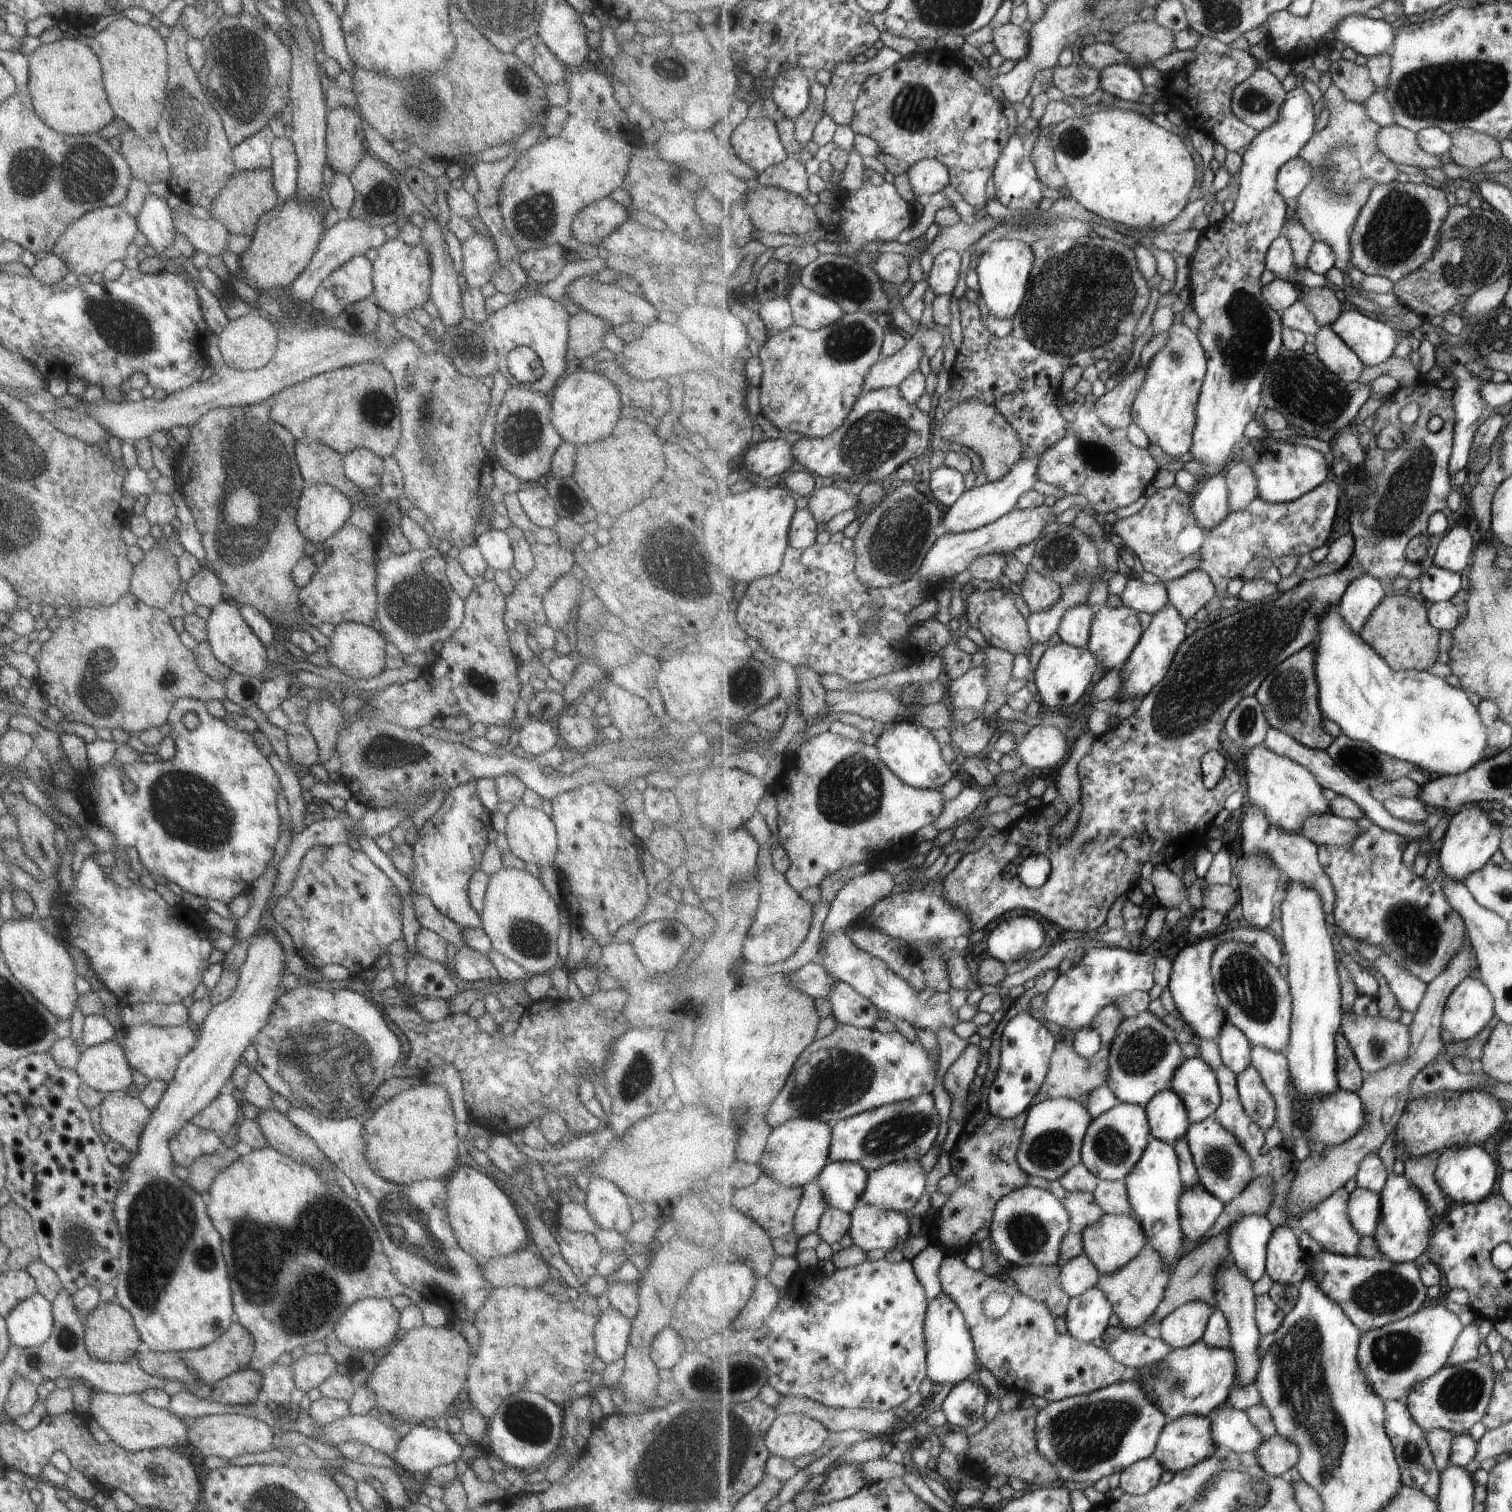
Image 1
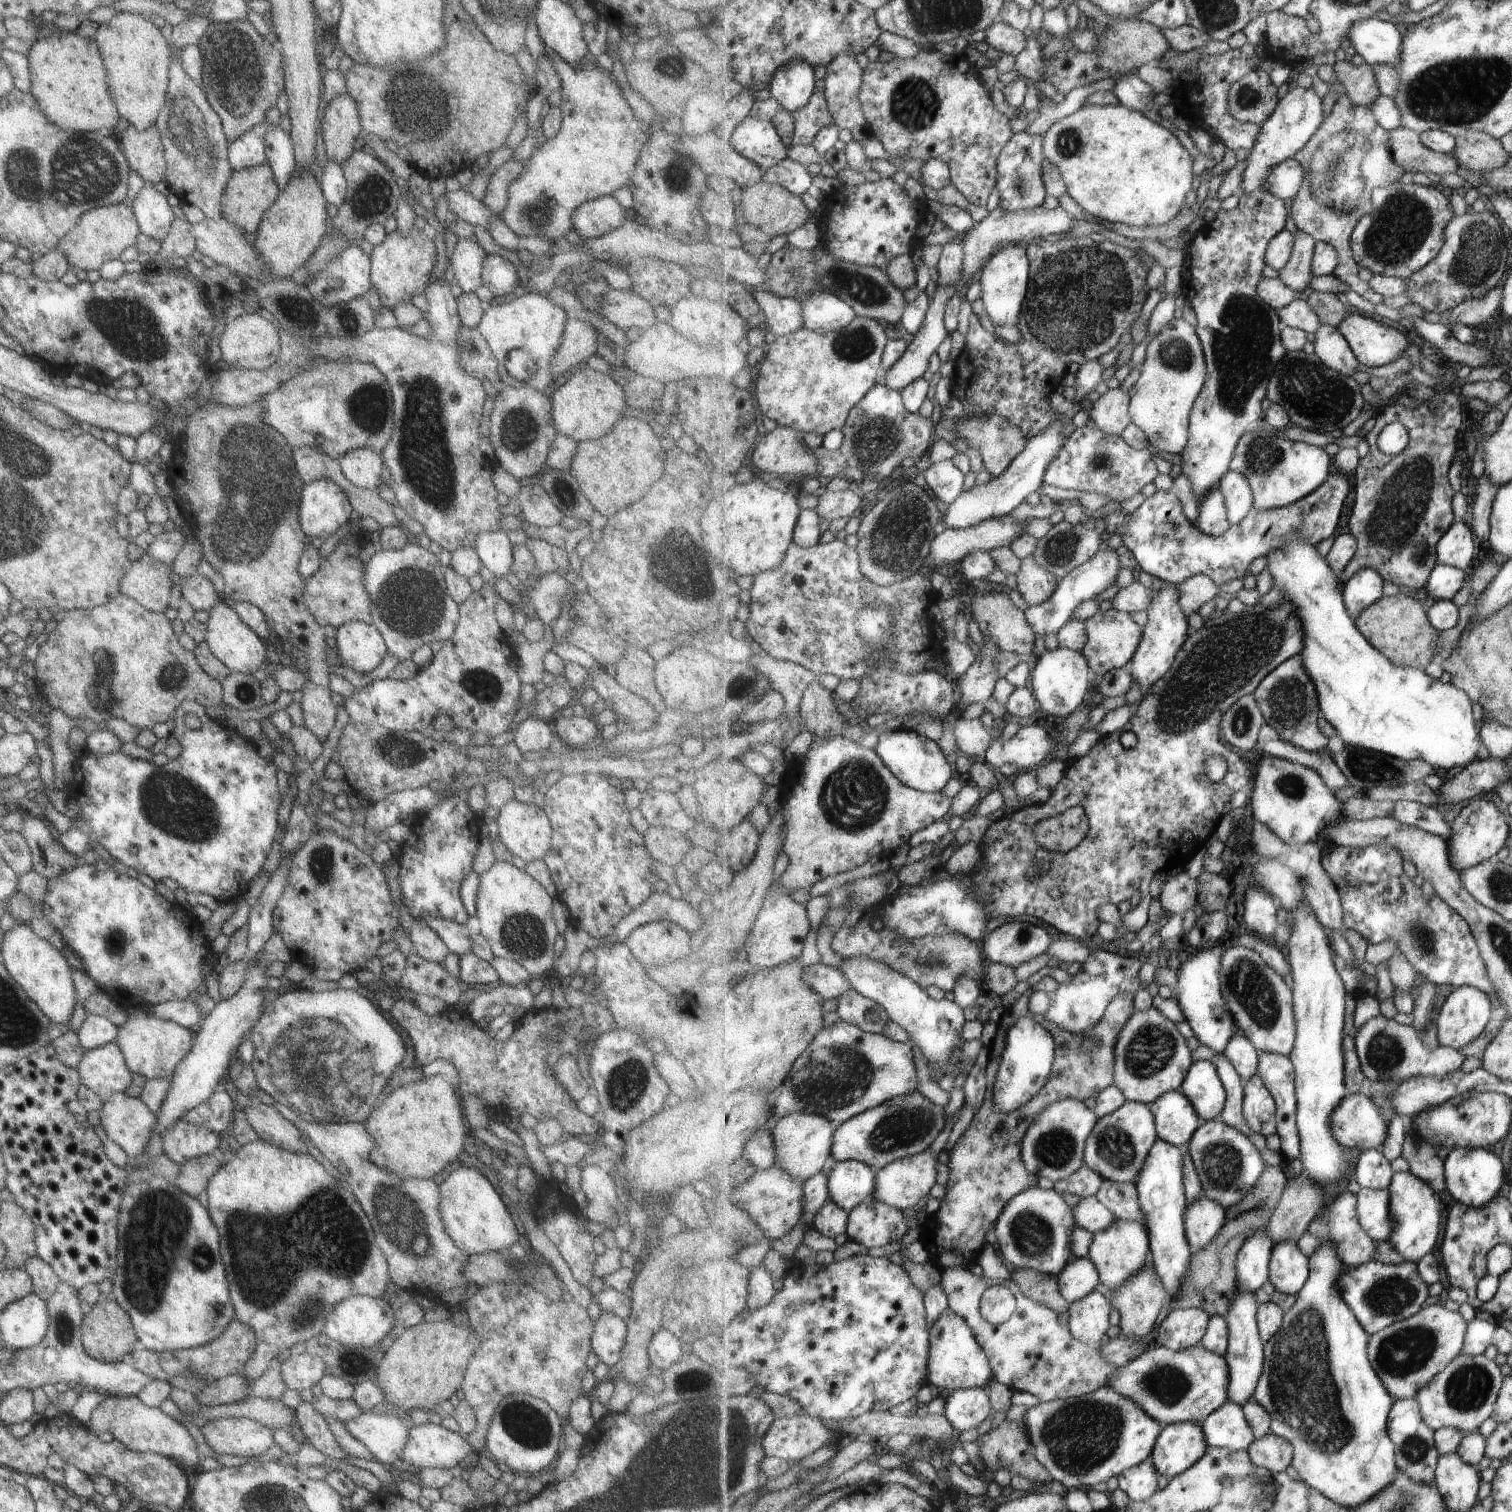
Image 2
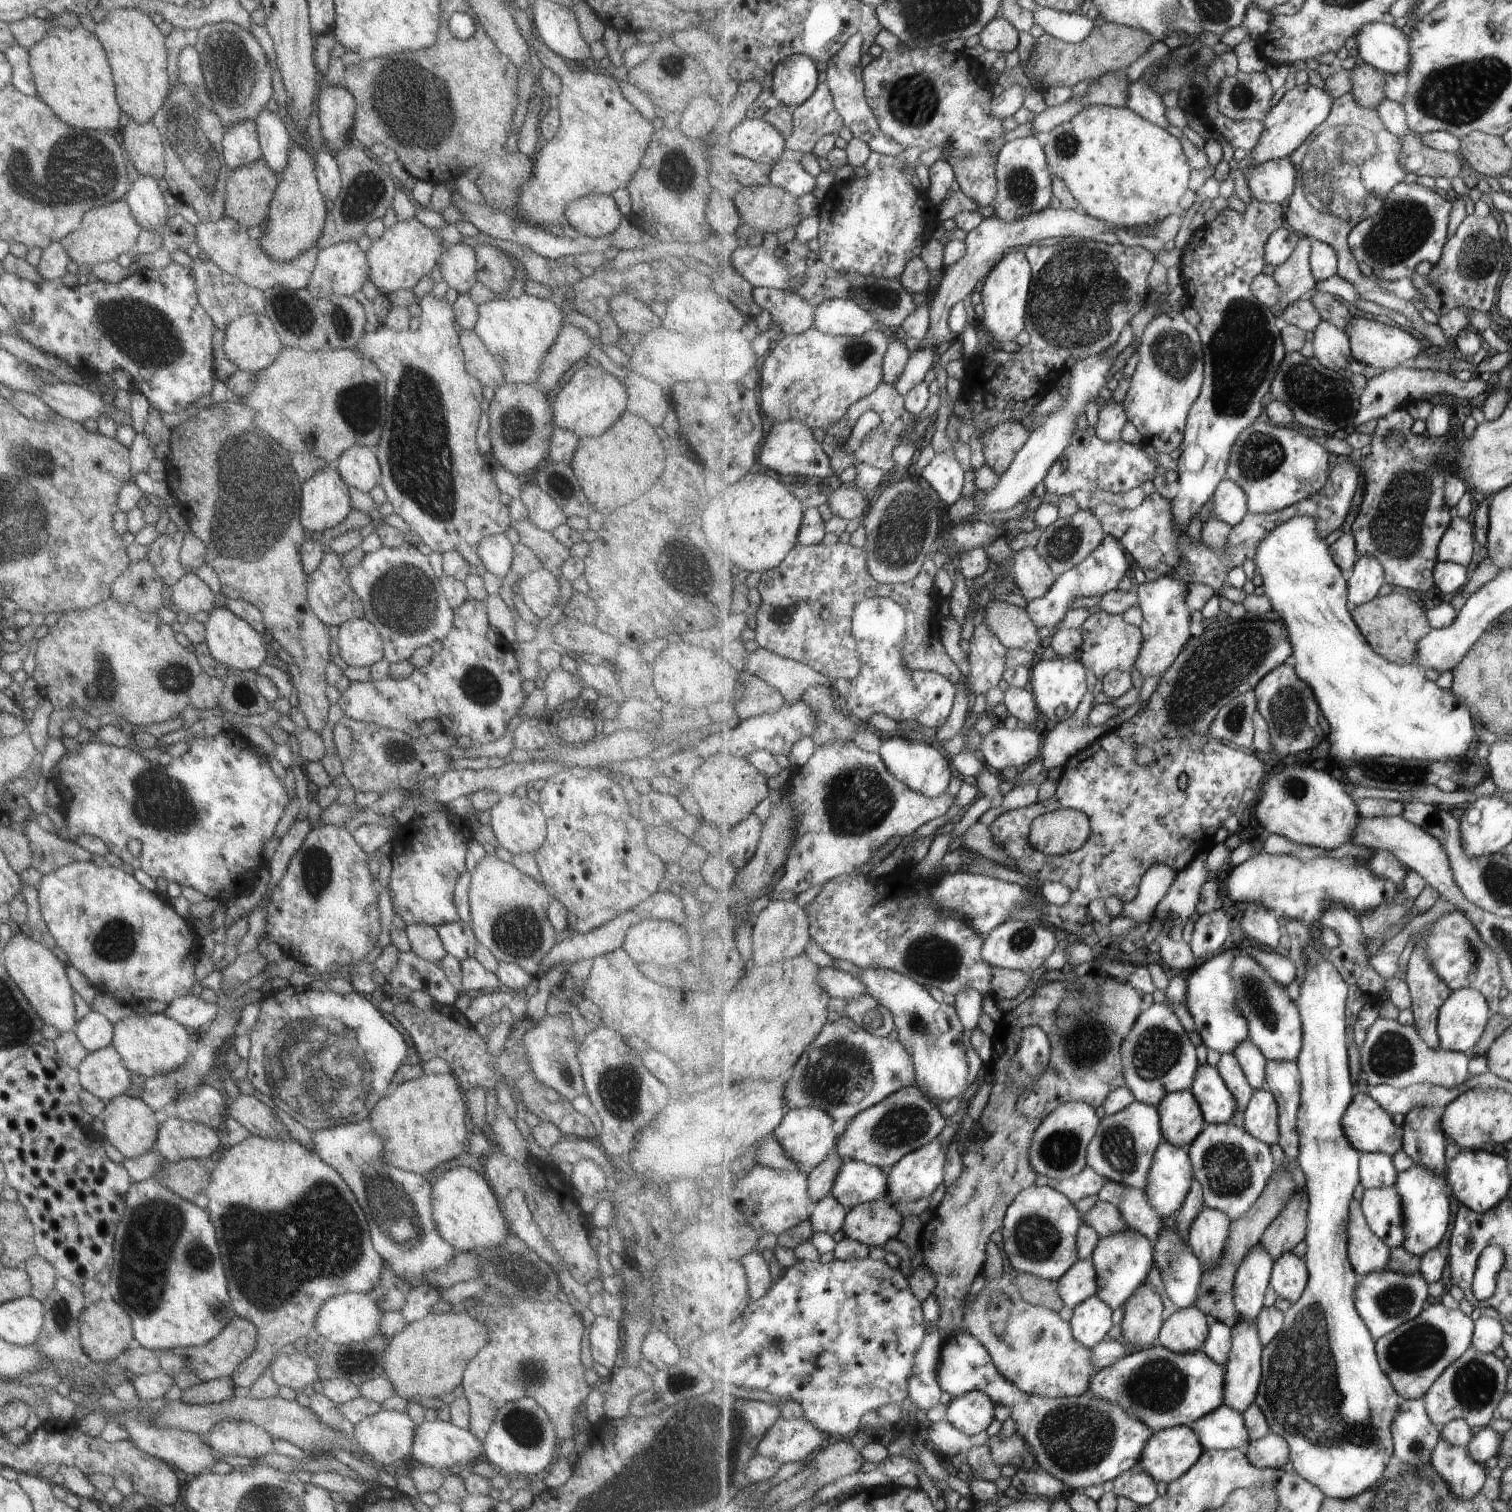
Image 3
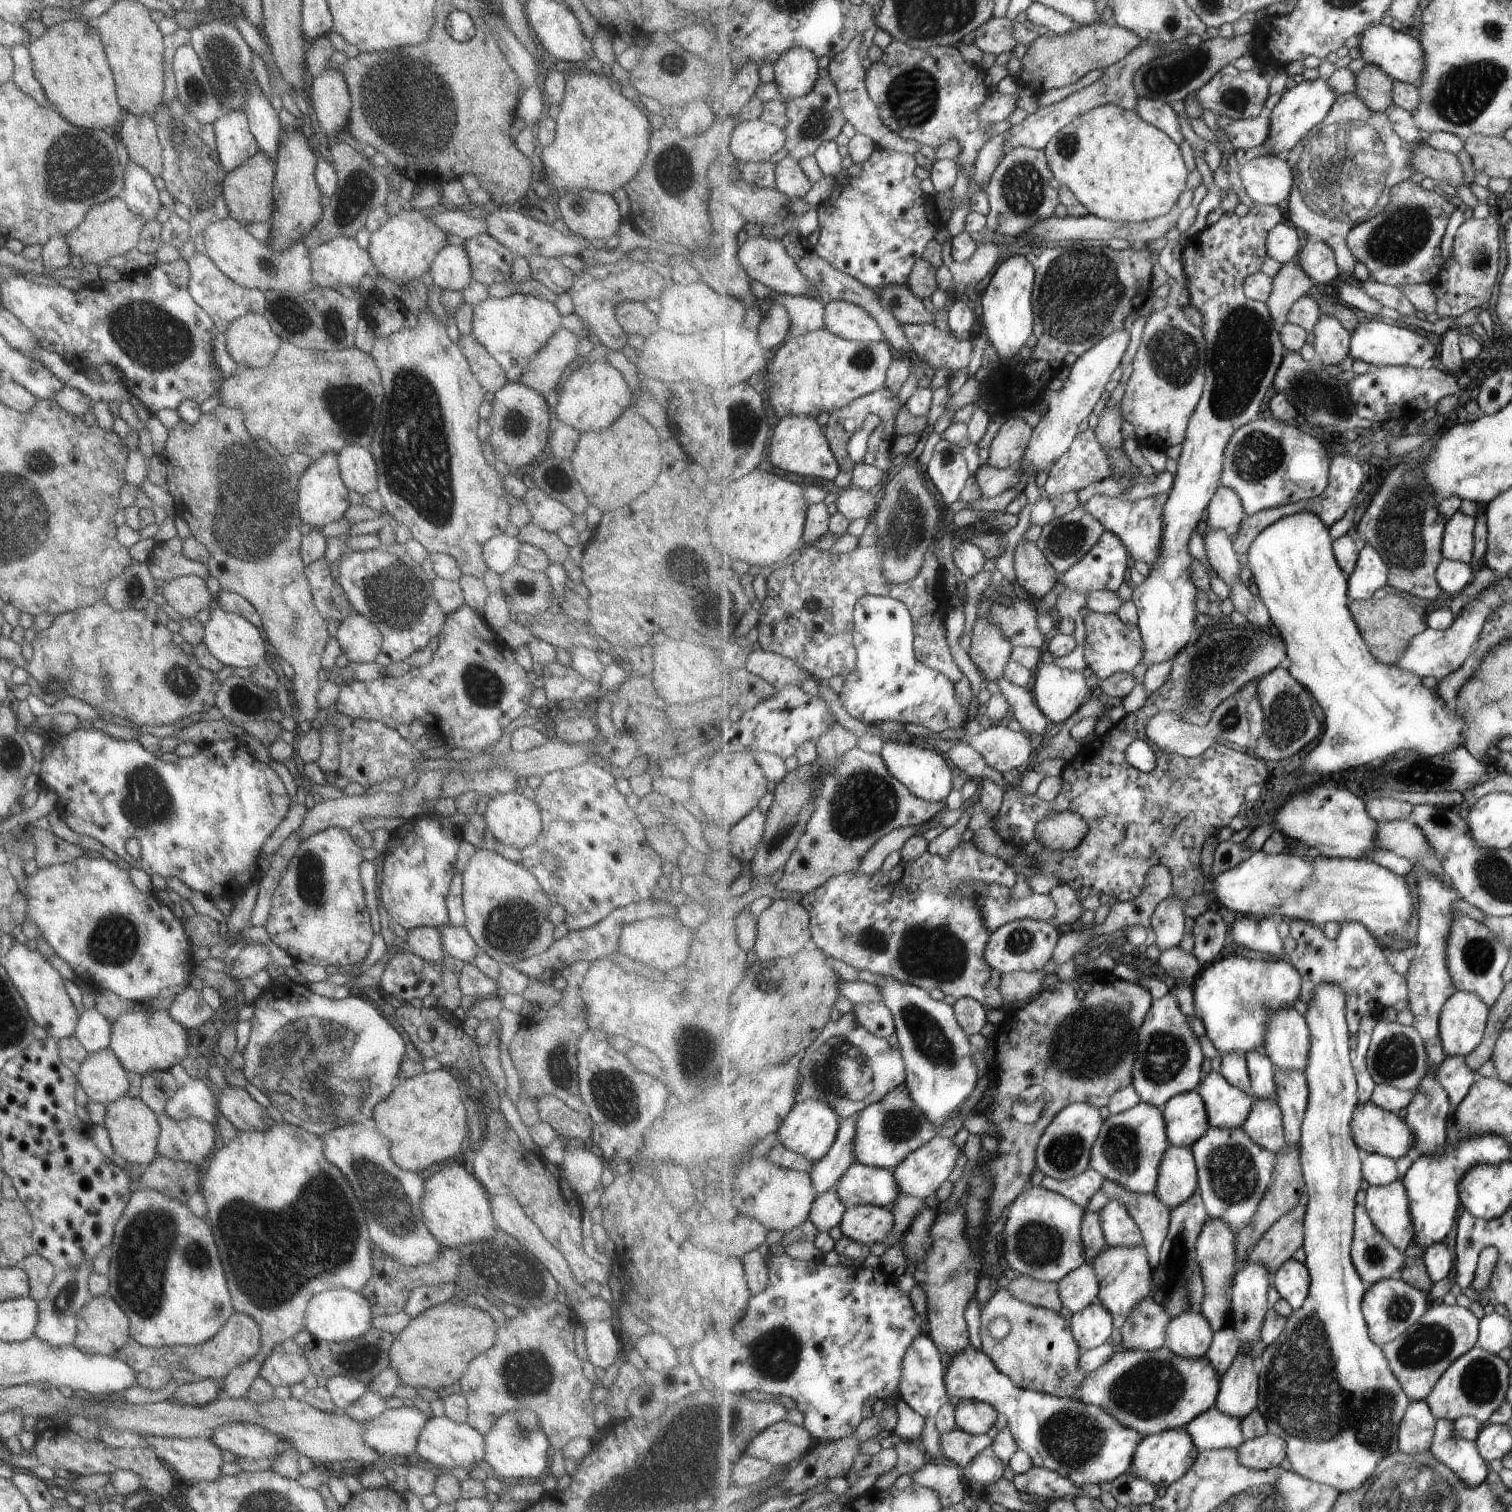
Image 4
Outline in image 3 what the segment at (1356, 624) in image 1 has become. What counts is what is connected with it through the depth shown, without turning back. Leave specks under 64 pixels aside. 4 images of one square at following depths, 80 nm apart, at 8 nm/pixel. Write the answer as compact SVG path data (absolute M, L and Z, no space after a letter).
M1359 553L1357 564L1348 575L1348 601L1352 608L1377 598L1386 582L1382 562L1375 555Z

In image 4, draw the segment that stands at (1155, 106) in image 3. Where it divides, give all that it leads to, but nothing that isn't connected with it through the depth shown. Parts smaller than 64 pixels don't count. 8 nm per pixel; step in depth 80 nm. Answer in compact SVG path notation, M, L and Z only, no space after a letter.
M1139 98L1137 113L1144 118L1145 122L1163 130L1167 133L1177 146L1185 141L1181 126L1179 126L1179 116L1173 110L1173 106L1163 100L1149 100L1149 98Z

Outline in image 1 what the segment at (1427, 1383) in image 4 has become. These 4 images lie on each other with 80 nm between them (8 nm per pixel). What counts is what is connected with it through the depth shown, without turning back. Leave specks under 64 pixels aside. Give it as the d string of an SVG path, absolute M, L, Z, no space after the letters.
M1430 1303L1428 1307L1421 1308L1404 1319L1364 1332L1360 1340L1358 1359L1368 1377L1368 1384L1386 1401L1395 1399L1407 1402L1407 1397L1417 1385L1446 1366L1449 1355L1456 1347L1458 1336L1465 1327L1458 1314L1441 1305Z

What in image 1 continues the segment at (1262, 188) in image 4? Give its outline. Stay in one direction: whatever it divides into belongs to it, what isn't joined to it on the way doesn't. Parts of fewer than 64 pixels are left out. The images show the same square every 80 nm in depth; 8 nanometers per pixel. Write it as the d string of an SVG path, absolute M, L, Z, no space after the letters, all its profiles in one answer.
M1299 155L1280 168L1278 188L1287 200L1295 200L1311 184L1313 177L1314 166Z

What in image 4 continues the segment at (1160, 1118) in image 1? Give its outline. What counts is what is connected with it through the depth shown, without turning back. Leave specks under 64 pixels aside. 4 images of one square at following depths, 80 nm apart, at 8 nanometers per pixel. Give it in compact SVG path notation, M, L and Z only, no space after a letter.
M1199 1092L1174 1096L1163 1112L1171 1145L1192 1148L1211 1128L1207 1104Z

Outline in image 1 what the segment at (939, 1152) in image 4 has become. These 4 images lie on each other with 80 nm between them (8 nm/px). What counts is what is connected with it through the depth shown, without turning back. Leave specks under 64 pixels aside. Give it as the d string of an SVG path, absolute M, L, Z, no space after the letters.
M897 1161L869 1175L865 1199L870 1205L909 1213L927 1190L927 1174L919 1161Z

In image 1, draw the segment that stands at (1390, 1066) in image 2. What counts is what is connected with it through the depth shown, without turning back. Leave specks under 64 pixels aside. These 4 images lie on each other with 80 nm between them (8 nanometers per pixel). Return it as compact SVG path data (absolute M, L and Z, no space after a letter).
M1351 1010L1344 1014L1340 1032L1349 1041L1365 1073L1374 1073L1379 1069L1391 1066L1395 1061L1402 1061L1408 1057L1410 1030L1400 1021L1390 1021L1381 1016L1357 1015Z

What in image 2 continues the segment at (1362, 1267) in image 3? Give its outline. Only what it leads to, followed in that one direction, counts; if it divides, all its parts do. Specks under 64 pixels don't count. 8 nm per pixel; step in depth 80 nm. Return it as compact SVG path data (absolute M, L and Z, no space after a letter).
M1343 1191L1335 1198L1332 1207L1321 1209L1318 1215L1308 1224L1308 1232L1319 1239L1328 1239L1336 1245L1339 1256L1349 1267L1356 1267L1372 1260L1376 1242L1372 1236L1361 1226L1357 1214L1358 1198L1356 1194Z

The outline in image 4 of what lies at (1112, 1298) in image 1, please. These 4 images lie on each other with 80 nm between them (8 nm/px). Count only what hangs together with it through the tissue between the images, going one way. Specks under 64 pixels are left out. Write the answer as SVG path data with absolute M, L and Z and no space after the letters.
M1151 1298L1128 1316L1122 1326L1122 1346L1127 1351L1153 1352L1165 1346L1172 1316Z

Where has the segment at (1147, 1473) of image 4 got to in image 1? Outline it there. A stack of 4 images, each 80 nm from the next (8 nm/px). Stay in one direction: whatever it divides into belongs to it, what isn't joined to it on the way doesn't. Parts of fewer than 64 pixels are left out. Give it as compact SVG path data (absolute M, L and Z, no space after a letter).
M1187 1415L1176 1418L1165 1425L1157 1443L1155 1458L1162 1464L1162 1468L1173 1474L1191 1468L1215 1454L1218 1442L1214 1435L1214 1426L1211 1417L1203 1415Z

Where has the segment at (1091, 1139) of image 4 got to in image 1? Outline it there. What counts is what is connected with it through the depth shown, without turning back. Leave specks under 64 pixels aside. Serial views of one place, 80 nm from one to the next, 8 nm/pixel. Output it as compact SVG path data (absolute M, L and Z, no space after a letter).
M1066 1098L1049 1099L1030 1108L1028 1122L1017 1153L1020 1167L1029 1176L1057 1181L1061 1176L1082 1162L1082 1148L1093 1115L1082 1100Z

